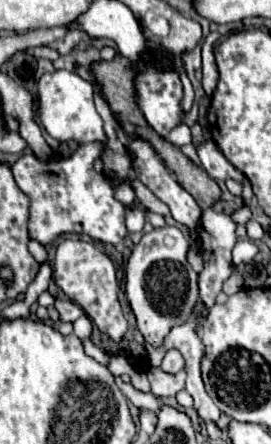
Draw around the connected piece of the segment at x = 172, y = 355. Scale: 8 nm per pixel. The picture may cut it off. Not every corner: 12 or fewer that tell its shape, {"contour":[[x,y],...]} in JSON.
{"contour":[[168,350],[162,366],[164,372],[176,374],[184,368],[184,356]]}

